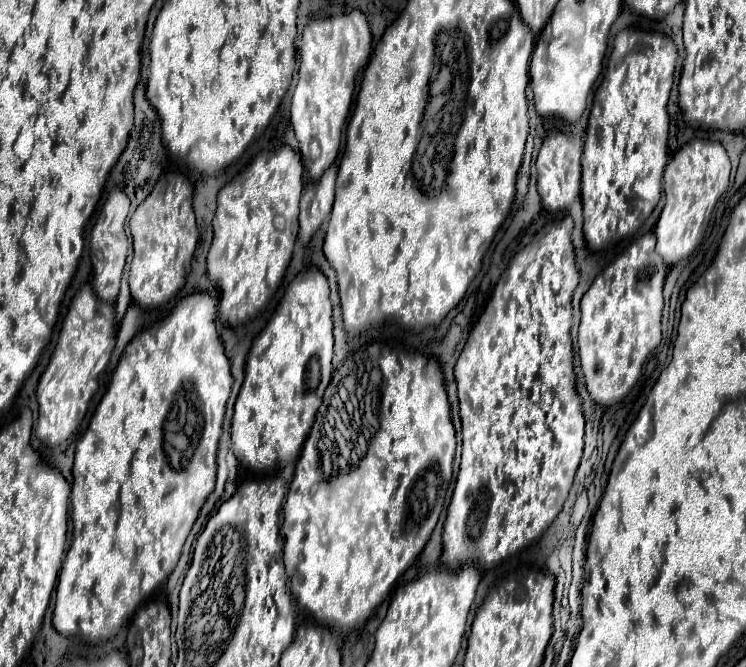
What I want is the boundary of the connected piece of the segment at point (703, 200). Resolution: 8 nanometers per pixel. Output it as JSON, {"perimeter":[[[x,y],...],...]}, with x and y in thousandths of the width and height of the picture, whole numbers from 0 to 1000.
{"perimeter":[[[929,208],[918,214],[908,229],[902,229],[889,259],[889,283],[894,298],[878,337],[881,379],[894,397],[924,385],[929,373],[940,364],[940,352],[950,334],[956,310],[977,277],[977,256],[977,235],[969,217],[961,211]]]}

